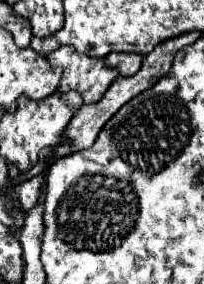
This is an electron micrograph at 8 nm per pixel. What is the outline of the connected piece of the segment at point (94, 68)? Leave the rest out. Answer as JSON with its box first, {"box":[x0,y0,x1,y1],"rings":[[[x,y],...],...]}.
{"box":[46,46,120,104],"rings":[[[66,46],[50,52],[46,60],[50,66],[64,68],[56,92],[64,94],[74,90],[82,96],[84,104],[96,104],[104,96],[104,90],[120,76],[118,72],[110,70],[102,58],[90,58]]]}

